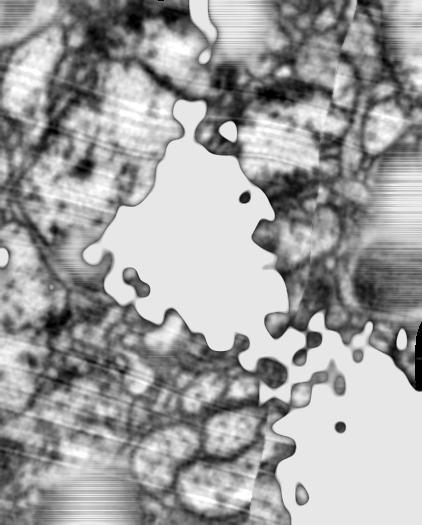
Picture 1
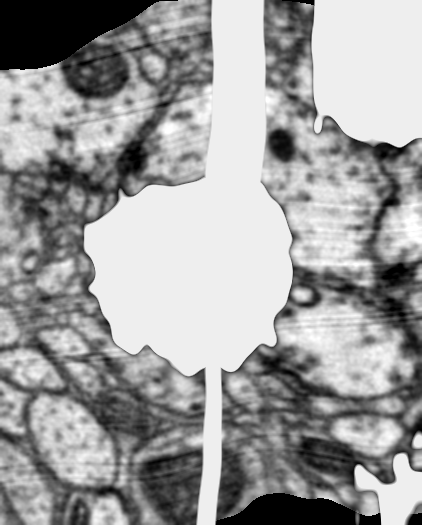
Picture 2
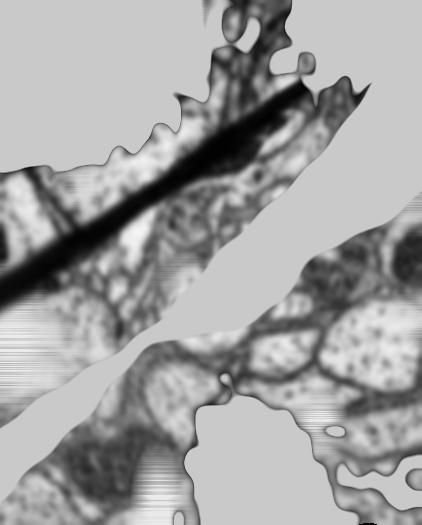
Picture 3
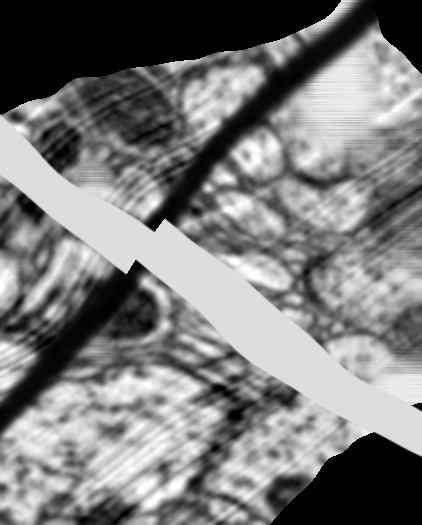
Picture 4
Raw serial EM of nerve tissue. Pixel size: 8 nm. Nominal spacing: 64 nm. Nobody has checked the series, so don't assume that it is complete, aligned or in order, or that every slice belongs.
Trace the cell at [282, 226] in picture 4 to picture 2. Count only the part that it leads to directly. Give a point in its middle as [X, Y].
[62, 343]

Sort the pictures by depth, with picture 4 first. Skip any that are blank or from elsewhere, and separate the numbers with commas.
4, 3, 1, 2

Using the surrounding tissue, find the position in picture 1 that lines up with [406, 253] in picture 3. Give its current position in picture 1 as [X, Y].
[361, 285]

